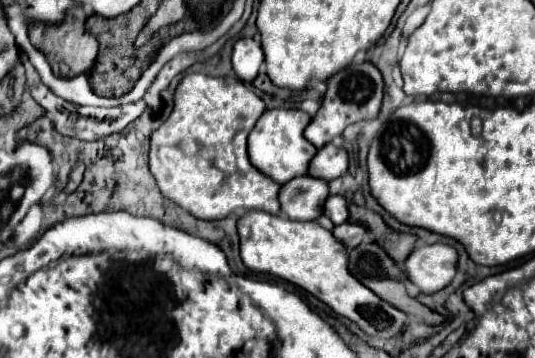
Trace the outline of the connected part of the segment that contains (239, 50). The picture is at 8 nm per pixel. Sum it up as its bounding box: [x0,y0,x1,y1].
[232,37,264,83]

